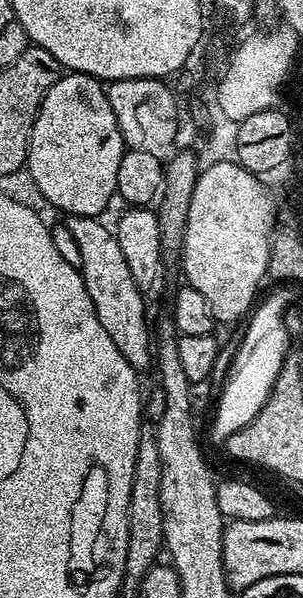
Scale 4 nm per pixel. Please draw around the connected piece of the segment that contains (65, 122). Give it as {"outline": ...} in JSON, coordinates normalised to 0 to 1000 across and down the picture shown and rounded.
{"outline":[[[211,122],[145,159],[132,172],[132,187],[106,211],[106,226],[92,231],[92,271],[86,288],[106,298],[132,326],[172,346],[228,360],[340,361],[356,338],[383,326],[389,274],[403,269],[416,244],[406,222],[393,219],[389,201],[353,167],[350,145],[333,134],[304,125]]]}

